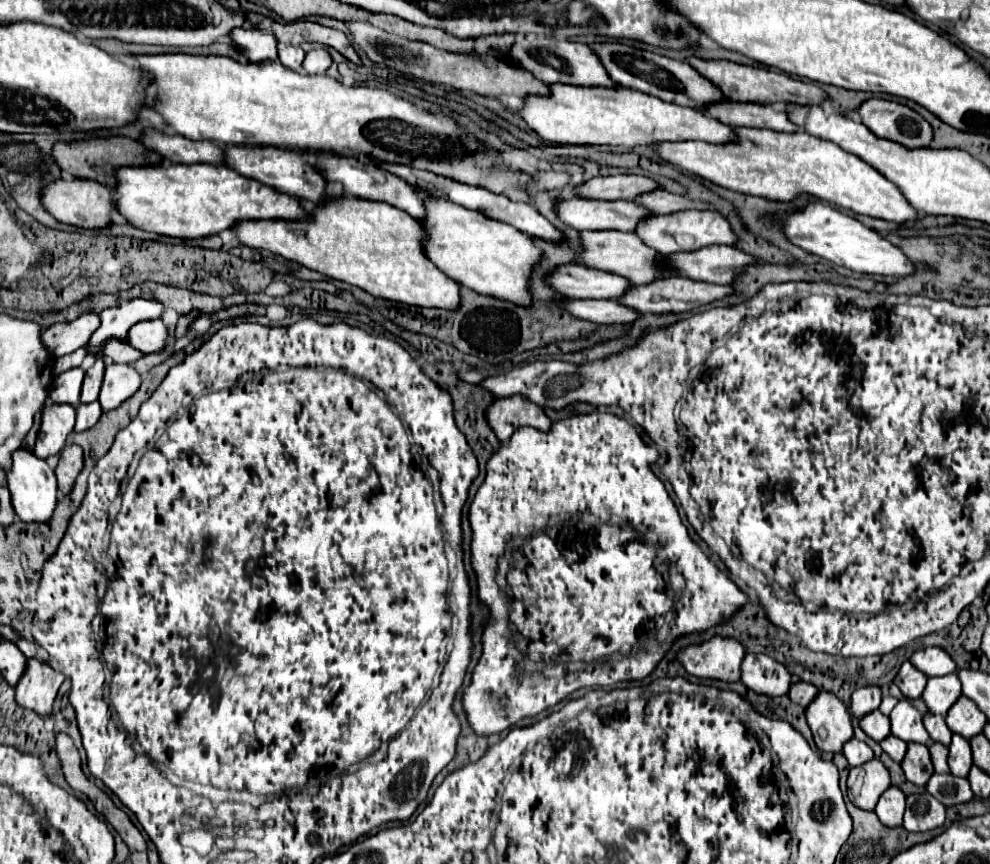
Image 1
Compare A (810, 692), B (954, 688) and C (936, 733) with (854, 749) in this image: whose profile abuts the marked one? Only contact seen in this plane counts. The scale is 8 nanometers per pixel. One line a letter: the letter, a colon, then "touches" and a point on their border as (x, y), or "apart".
A: apart
B: apart
C: apart

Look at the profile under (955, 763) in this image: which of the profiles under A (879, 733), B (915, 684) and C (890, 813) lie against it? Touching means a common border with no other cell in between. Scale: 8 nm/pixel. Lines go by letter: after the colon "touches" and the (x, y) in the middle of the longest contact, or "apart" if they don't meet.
A: apart
B: apart
C: apart

